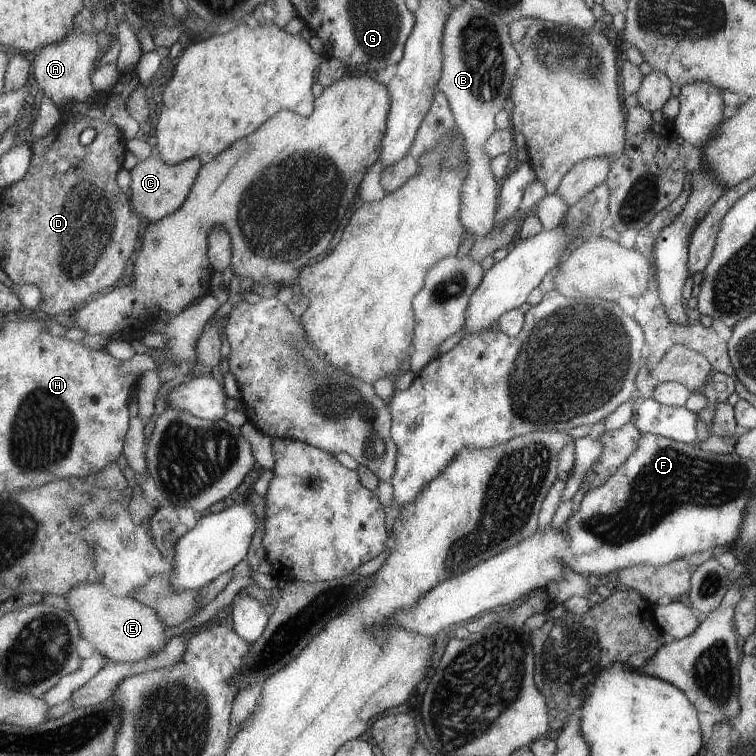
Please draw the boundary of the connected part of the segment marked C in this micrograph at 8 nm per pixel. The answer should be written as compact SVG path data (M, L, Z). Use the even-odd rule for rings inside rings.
M154 153L144 160L139 160L129 171L131 206L149 223L177 211L185 202L202 166L203 160L198 160L197 155L174 165L165 164Z

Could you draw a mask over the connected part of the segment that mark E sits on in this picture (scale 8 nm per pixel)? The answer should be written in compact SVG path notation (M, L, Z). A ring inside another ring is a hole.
M98 582L78 584L62 597L67 602L68 613L75 619L81 638L89 642L109 662L138 661L157 652L167 642L163 638L165 625L152 608L129 596L113 596Z

